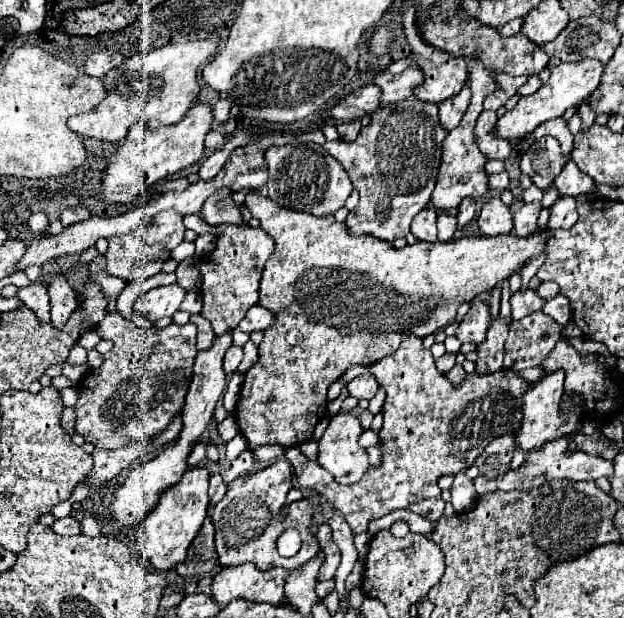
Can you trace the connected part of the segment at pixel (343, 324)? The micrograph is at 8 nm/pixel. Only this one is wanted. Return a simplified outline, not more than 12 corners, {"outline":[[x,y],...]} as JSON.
{"outline":[[246,206],[276,320],[234,412],[308,442],[348,366],[426,338],[538,256],[528,238],[396,250],[334,216]]}

